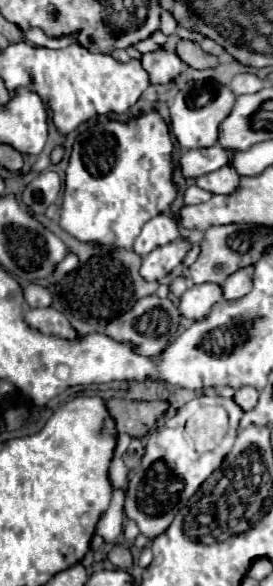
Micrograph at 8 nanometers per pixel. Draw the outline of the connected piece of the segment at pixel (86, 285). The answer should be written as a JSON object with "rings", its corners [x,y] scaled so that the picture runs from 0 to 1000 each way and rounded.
{"rings":[[[143,369],[143,372],[201,403],[216,403],[238,413],[253,430],[267,430],[289,440],[289,457],[253,464],[209,485],[209,505],[253,539],[304,546],[319,553],[392,553],[392,549],[407,549],[407,543],[458,536],[509,509],[553,505],[575,498],[582,481],[531,481],[509,471],[516,437],[495,433],[487,427],[436,427],[421,420],[289,413],[282,406],[260,406],[216,382],[201,382],[158,369]]]}

